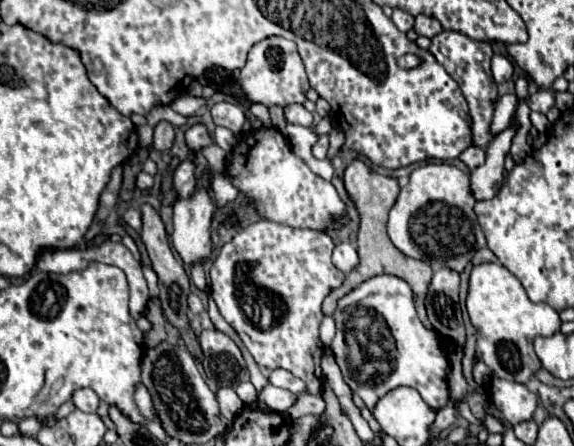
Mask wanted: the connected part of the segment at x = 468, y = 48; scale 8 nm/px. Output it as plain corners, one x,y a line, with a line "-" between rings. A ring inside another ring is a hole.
441,31
437,37
431,39
429,53
457,81
463,97
467,99
469,115
471,115
473,145
475,147
487,147
487,143
493,139
489,125
491,125
493,107
495,107
495,101
497,101
497,83
493,81
493,75
491,75
491,57
493,57
491,45
485,45
481,41
469,41
469,37
465,37
461,33

